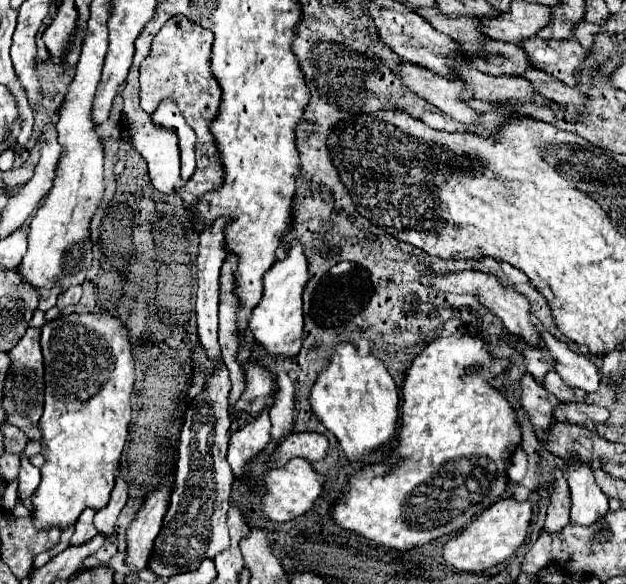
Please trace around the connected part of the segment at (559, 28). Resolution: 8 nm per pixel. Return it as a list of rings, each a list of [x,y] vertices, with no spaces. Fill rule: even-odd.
[[[550,18],[550,26],[544,26],[536,36],[540,38],[554,38],[554,40],[568,40],[572,38],[572,22],[562,22],[558,18]]]

